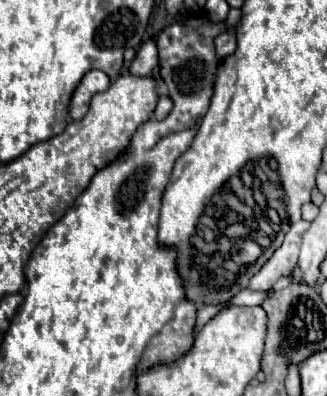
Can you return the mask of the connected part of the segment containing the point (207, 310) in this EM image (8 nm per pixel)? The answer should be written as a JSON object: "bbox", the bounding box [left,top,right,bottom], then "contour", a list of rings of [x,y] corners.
{"bbox":[195,303,227,333],"contour":[[[221,303],[221,305],[203,305],[203,307],[199,307],[199,311],[197,311],[197,325],[195,325],[195,333],[209,321],[209,319],[213,319],[221,309],[225,309],[227,305],[225,303]]]}

